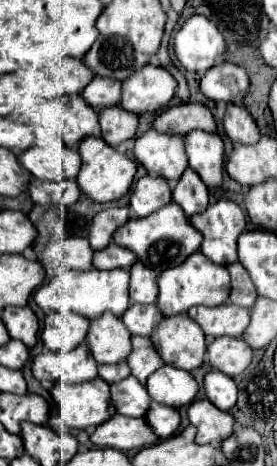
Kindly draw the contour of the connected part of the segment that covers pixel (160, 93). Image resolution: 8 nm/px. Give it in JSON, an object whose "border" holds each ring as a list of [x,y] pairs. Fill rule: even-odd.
{"border":[[[146,65],[122,83],[122,107],[130,113],[166,109],[176,93],[176,79],[156,65]]]}

